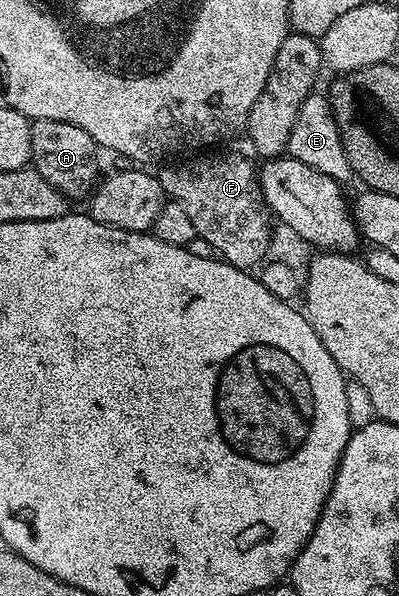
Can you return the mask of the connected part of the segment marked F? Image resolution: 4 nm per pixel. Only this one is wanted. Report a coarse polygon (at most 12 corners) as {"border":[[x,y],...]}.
{"border":[[243,156],[158,171],[197,236],[242,270],[263,261],[271,214]]}

